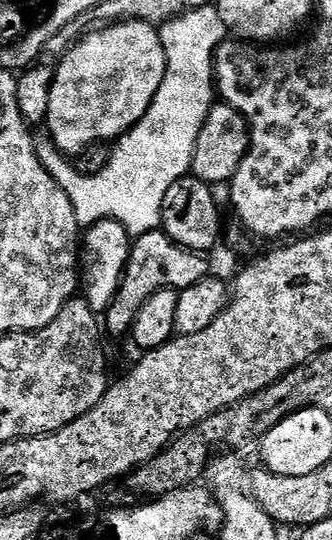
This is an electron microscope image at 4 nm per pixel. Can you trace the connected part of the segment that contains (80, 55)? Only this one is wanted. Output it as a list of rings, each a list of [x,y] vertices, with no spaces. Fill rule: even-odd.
[[[125,20],[96,29],[100,30],[92,30],[89,34],[87,31],[79,41],[63,51],[61,58],[64,59],[56,66],[56,79],[50,88],[46,130],[52,136],[52,143],[65,156],[80,154],[95,142],[111,143],[128,133],[138,120],[142,120],[166,76],[166,52],[162,48],[159,29],[153,23]]]

